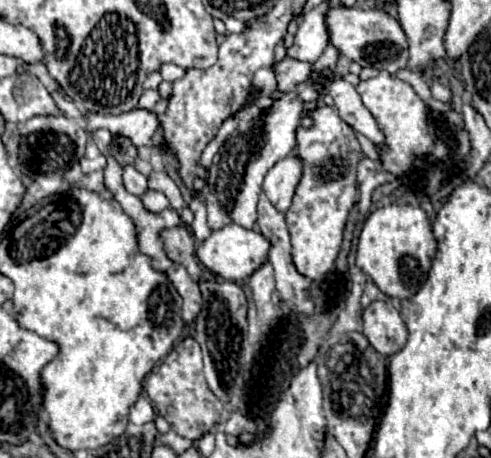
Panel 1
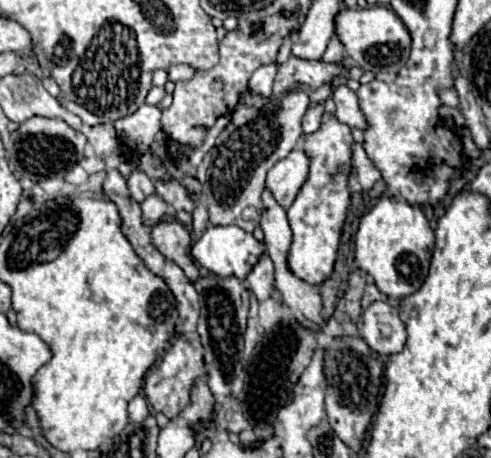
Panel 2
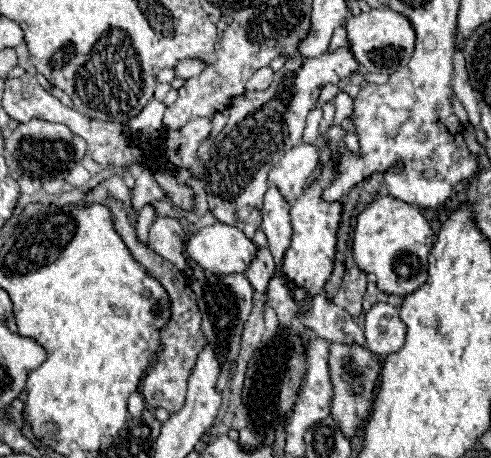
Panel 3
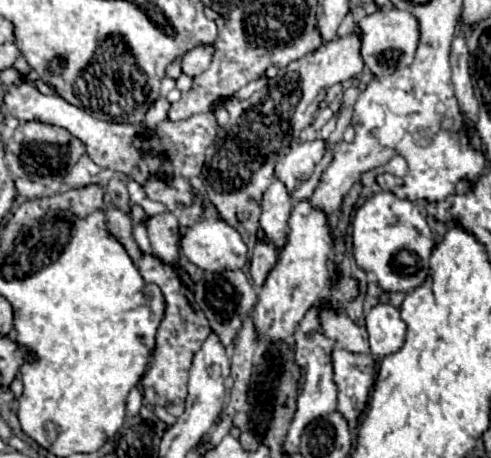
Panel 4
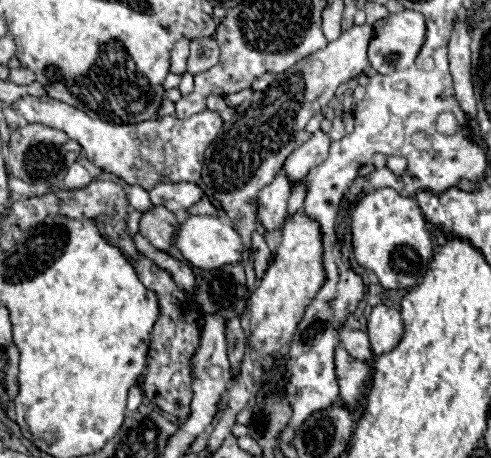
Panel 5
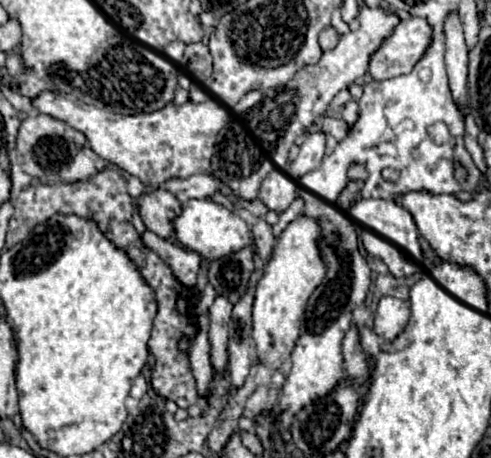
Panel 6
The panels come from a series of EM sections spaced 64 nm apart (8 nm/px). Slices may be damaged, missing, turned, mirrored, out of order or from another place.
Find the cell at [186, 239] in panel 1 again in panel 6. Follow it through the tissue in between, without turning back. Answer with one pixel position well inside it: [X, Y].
[157, 209]

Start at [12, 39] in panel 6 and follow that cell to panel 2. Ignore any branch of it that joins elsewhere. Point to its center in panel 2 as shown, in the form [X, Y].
[1, 65]

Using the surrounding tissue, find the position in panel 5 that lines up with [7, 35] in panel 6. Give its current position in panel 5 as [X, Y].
[1, 44]

